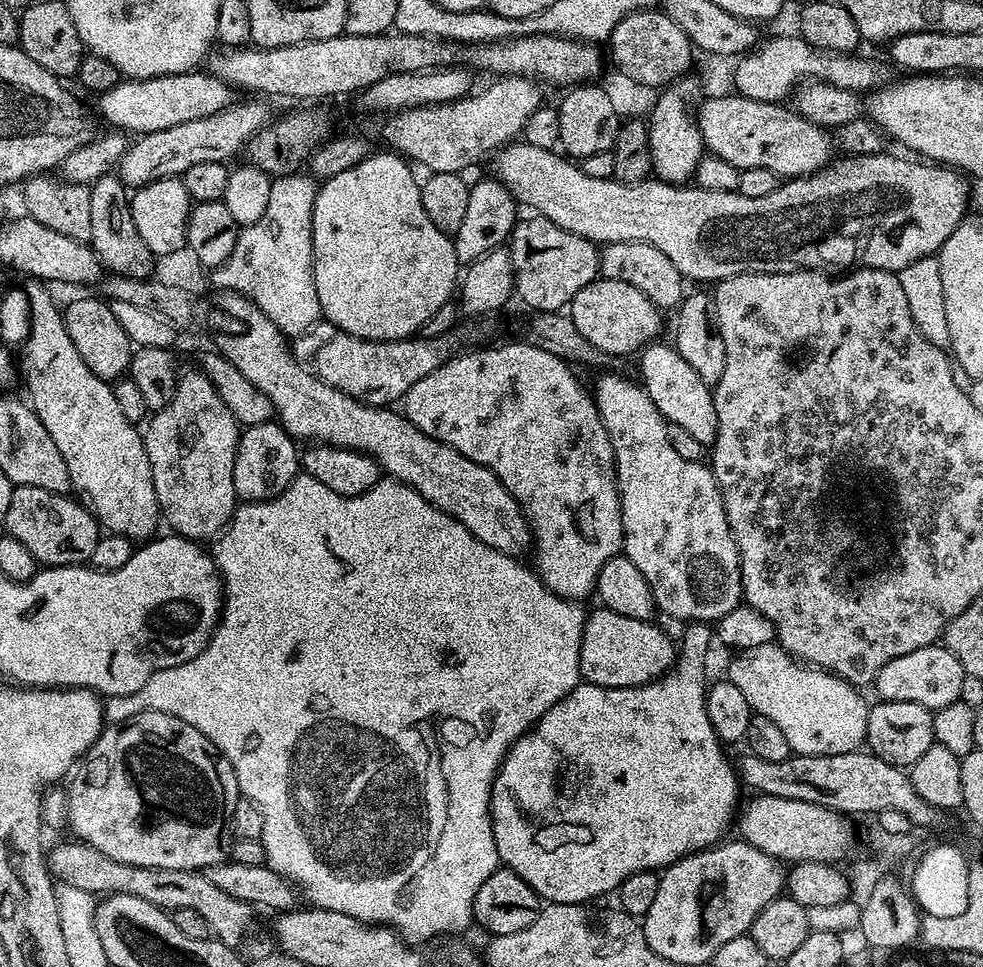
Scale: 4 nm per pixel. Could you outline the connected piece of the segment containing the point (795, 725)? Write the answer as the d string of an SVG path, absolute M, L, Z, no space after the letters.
M779 643L754 646L741 651L726 672L727 679L742 690L753 713L770 718L786 734L793 753L797 756L833 756L855 752L867 741L869 701L860 697L861 689L847 684L842 678L801 664Z

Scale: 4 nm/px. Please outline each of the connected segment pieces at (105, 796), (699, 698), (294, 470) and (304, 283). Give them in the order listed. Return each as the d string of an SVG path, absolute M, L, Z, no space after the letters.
M139 712L126 722L105 727L88 749L83 764L84 769L71 777L72 785L66 788L66 824L79 843L102 850L114 862L162 870L194 872L226 859L232 811L242 799L238 778L214 742L190 722L182 722L169 712Z
M704 622L689 623L687 628L688 633L684 636L684 645L679 645L676 662L664 675L633 688L607 688L583 682L577 684L574 690L570 690L570 694L566 694L566 698L546 710L546 714L533 728L512 743L512 748L500 763L492 783L492 833L498 846L498 858L503 867L518 874L522 882L530 885L539 894L541 901L549 904L587 905L592 902L588 900L596 900L607 892L615 893L620 883L630 878L630 874L669 868L684 856L701 852L704 848L716 847L729 835L728 827L731 824L733 827L741 803L742 785L733 761L732 764L728 761L722 742L714 734L714 726L710 726L710 718L706 718L704 659L708 656L712 638L714 642L714 632Z
M279 422L247 426L241 431L234 458L234 490L241 501L273 500L302 468L302 456L297 441Z
M311 175L275 177L270 186L270 206L266 206L266 214L258 218L258 222L240 229L234 254L230 254L228 263L215 269L210 276L211 283L213 280L223 290L236 292L258 306L258 310L262 310L262 314L266 314L266 318L270 318L270 322L274 322L288 338L300 336L322 320L312 269L312 215L317 191L317 181Z

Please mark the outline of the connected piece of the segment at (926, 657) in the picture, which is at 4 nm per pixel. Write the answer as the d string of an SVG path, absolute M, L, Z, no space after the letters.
M939 643L926 646L922 650L910 650L910 654L902 654L902 658L894 658L878 670L874 681L877 697L890 702L918 702L918 706L935 710L942 706L950 706L960 700L964 667L950 650Z

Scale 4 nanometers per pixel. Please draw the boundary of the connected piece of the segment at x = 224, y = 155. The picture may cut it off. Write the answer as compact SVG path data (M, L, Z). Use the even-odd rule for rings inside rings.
M234 102L228 108L224 108L218 114L210 114L210 118L194 118L194 122L181 122L178 126L170 126L167 130L154 130L153 132L146 132L137 135L135 139L131 141L128 145L128 150L125 152L124 157L121 158L118 165L118 175L121 180L124 181L125 185L129 189L135 190L142 187L144 184L149 184L155 180L161 180L162 178L170 178L175 176L177 178L183 177L186 170L190 170L190 166L198 166L201 162L218 162L223 164L225 162L231 161L231 156L236 156L245 151L246 145L255 138L263 128L270 123L270 115L268 116L268 108L264 104L240 104L240 102Z

